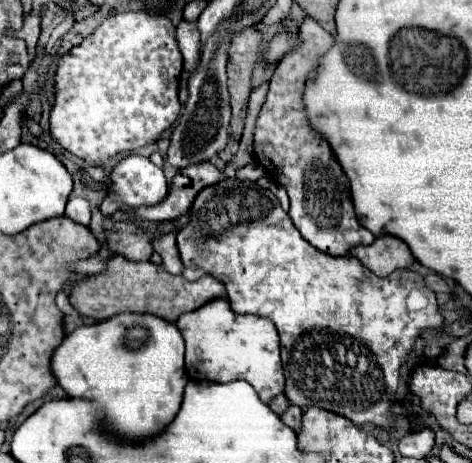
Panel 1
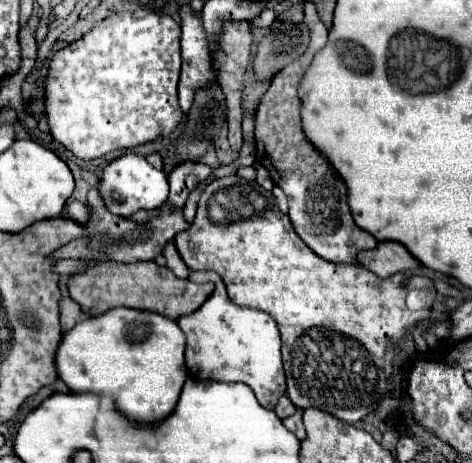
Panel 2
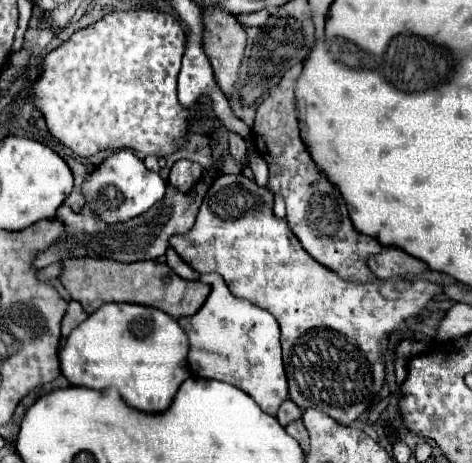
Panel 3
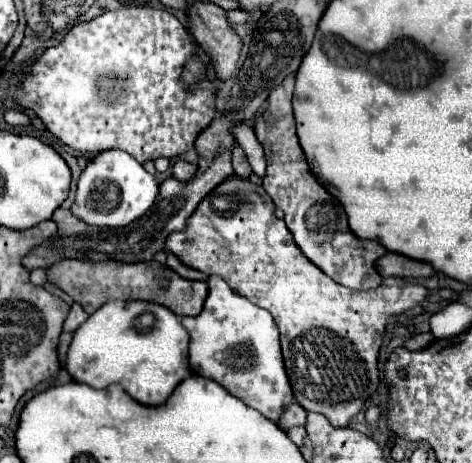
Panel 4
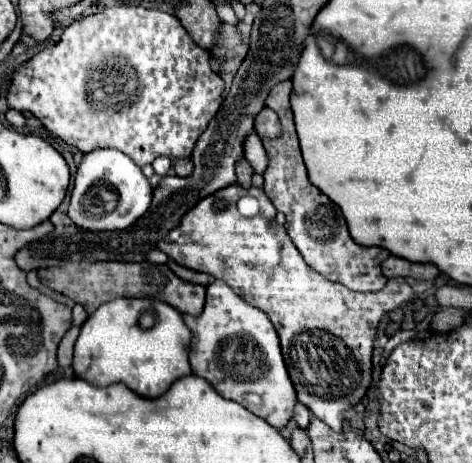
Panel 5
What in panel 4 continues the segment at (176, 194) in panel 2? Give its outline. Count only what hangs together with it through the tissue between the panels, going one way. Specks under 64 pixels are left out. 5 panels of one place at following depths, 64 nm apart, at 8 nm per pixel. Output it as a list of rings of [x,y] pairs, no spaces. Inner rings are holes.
[[[176,160],[172,166],[172,174],[174,174],[174,178],[180,178],[180,180],[188,178],[190,180],[196,174],[196,166],[186,160]]]

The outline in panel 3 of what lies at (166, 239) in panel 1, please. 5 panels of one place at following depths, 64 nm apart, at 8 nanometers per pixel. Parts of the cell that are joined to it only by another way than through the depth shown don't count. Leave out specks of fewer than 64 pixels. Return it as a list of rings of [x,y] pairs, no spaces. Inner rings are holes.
[[[168,248],[168,254],[166,254],[166,260],[168,260],[168,266],[184,280],[198,280],[200,278],[200,272],[192,270],[172,248]]]

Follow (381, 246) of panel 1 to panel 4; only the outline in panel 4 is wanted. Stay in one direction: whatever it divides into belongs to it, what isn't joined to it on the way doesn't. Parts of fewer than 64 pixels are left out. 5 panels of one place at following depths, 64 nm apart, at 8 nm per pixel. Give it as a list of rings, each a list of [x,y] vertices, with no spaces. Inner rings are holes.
[[[388,252],[386,256],[382,256],[376,262],[376,270],[382,274],[382,278],[388,278],[388,276],[428,278],[428,276],[434,274],[432,264],[416,262],[412,258],[406,258],[406,256],[400,256],[400,254],[392,254],[392,252]]]

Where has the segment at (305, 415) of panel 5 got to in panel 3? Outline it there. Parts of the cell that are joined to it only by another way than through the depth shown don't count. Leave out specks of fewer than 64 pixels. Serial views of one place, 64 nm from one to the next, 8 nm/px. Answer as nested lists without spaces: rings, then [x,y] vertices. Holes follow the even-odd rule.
[[[286,400],[282,406],[280,406],[280,412],[278,412],[278,422],[282,426],[288,426],[290,422],[296,422],[302,418],[302,410],[292,402],[292,400]]]

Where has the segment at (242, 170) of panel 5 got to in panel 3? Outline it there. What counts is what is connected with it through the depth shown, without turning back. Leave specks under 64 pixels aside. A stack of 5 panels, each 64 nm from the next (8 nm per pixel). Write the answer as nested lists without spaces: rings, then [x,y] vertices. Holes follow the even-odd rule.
[[[234,132],[228,134],[228,150],[230,150],[232,158],[234,158],[242,168],[248,166],[248,164],[246,164],[246,144],[244,144],[244,140],[242,140],[238,134],[234,134]]]

